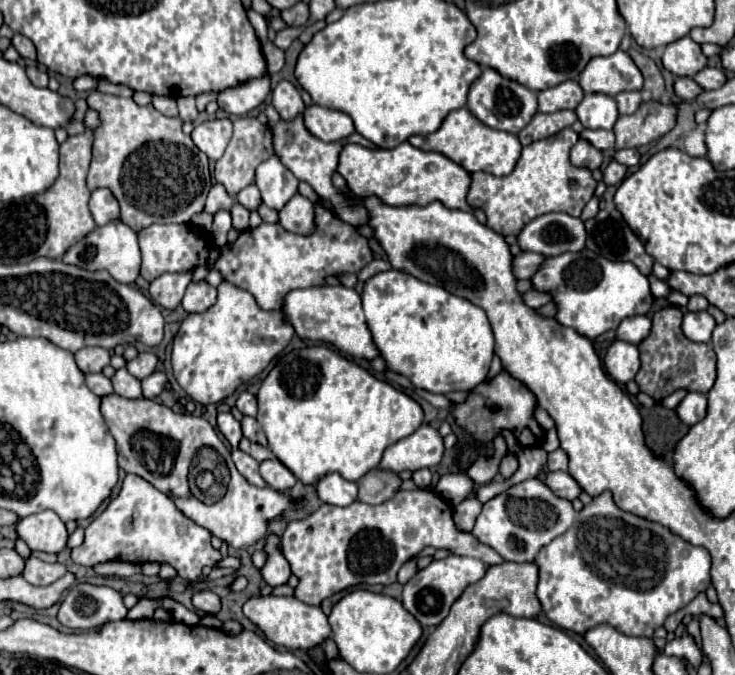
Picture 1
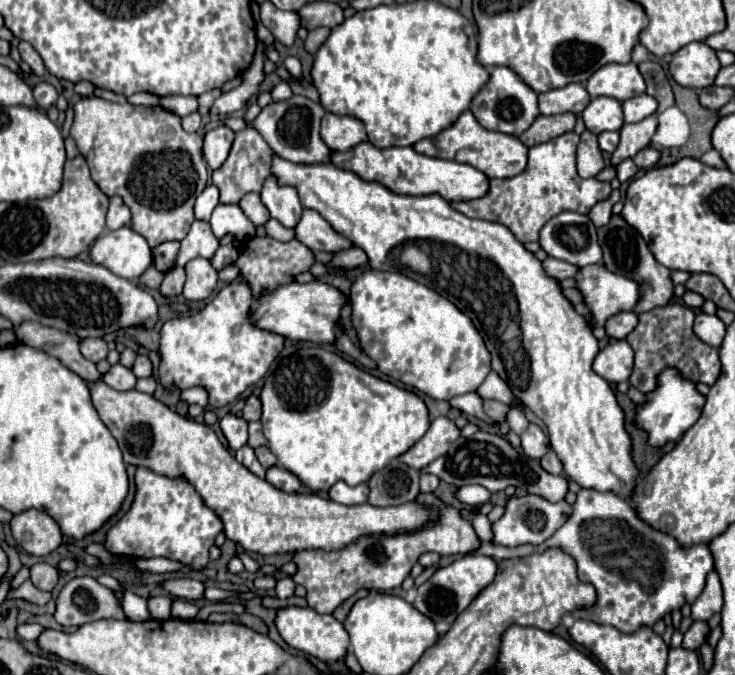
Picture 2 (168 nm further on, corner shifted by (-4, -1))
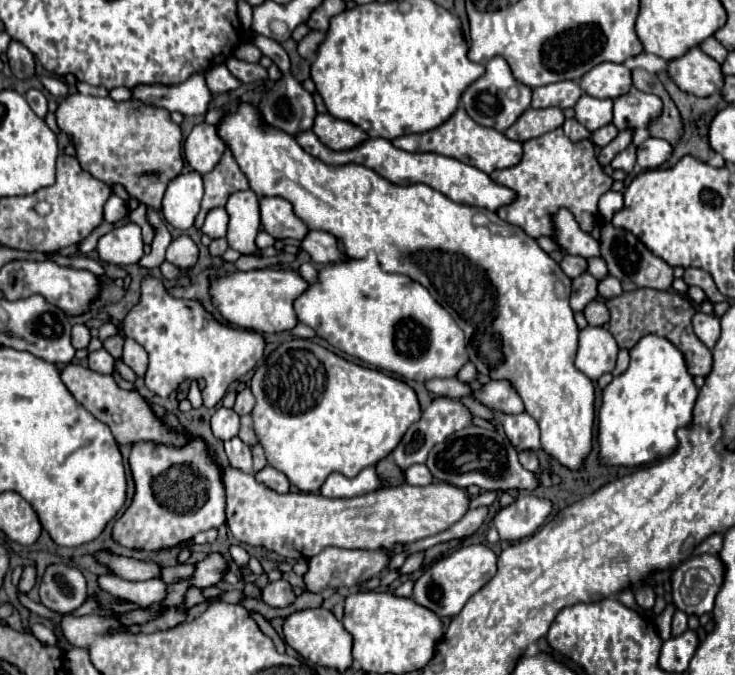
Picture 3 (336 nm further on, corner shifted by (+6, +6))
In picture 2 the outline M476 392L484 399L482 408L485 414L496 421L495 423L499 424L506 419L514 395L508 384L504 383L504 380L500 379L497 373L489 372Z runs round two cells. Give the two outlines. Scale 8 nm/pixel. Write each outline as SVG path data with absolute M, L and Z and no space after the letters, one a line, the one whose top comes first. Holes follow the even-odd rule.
M494 371L487 374L476 392L483 399L498 400L498 402L503 402L505 405L511 406L514 400L514 395L508 384L504 383L504 380L500 379Z
M484 399L482 408L485 411L485 414L490 416L495 423L501 423L506 419L506 414L510 410L510 405L505 405L503 402L498 402L498 400Z

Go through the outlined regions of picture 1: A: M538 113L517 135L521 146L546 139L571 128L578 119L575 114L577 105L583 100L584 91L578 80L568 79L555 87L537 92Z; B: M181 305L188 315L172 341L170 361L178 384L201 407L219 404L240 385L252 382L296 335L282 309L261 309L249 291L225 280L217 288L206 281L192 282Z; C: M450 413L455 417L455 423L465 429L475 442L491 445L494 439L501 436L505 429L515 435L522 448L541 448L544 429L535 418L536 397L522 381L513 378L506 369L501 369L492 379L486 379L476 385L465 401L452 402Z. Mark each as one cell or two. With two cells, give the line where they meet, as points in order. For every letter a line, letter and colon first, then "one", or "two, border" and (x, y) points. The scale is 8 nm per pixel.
A: two, border (573, 110), (562, 108), (551, 112), (538, 112)
B: two, border (217, 288), (216, 300), (209, 309), (188, 314)
C: one

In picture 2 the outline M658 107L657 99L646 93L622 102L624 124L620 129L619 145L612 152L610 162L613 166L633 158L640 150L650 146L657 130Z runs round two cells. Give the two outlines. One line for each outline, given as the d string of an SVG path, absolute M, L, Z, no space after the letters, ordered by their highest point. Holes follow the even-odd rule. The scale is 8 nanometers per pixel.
M646 93L634 96L630 100L622 102L622 114L624 123L640 122L648 116L658 112L659 104L656 98Z
M653 114L640 122L624 123L620 129L620 141L615 151L612 152L611 164L618 166L627 160L633 158L640 150L647 148L652 143L652 136L657 130L657 116Z

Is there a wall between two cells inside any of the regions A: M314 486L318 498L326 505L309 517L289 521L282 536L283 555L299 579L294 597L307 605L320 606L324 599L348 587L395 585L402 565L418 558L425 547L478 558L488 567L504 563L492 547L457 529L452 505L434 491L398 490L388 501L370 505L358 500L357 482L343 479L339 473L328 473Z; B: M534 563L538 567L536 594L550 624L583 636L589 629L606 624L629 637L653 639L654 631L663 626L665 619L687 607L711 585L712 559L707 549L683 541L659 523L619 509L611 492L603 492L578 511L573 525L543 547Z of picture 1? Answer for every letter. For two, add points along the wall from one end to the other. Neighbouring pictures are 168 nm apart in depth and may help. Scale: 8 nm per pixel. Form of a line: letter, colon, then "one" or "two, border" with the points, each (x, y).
A: two, border (357, 500), (344, 506), (326, 504)
B: one

